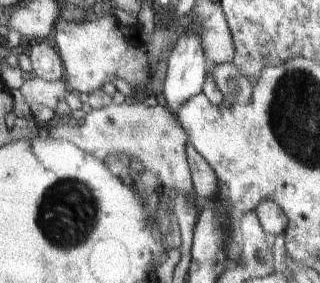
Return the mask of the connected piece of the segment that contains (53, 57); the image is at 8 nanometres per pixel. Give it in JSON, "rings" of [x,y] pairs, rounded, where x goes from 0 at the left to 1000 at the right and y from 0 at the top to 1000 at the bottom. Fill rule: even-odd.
{"rings":[[[144,145],[97,163],[94,216],[116,272],[147,290],[178,290],[203,279],[203,244],[169,170],[156,166]]]}

